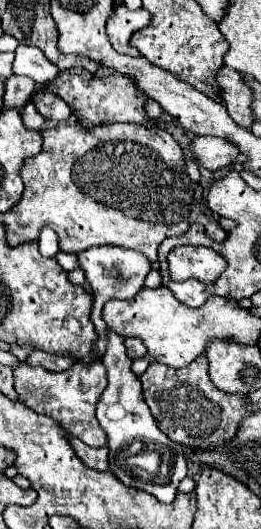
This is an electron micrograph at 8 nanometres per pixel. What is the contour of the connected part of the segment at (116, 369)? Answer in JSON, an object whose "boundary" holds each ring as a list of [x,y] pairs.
{"boundary":[[[108,330],[108,350],[102,358],[108,374],[108,386],[98,400],[96,418],[108,436],[110,470],[116,478],[136,490],[144,490],[160,502],[172,502],[180,480],[186,476],[184,446],[174,444],[154,422],[148,406],[142,402],[142,384],[130,370],[132,360],[126,356],[122,336]]]}

